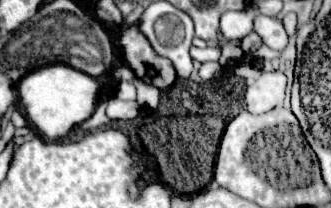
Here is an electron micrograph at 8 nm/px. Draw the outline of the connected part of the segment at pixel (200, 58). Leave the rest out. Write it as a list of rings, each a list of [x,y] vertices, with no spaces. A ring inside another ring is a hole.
[[[191,48],[191,58],[197,62],[209,62],[209,60],[219,60],[219,50],[217,48]]]

